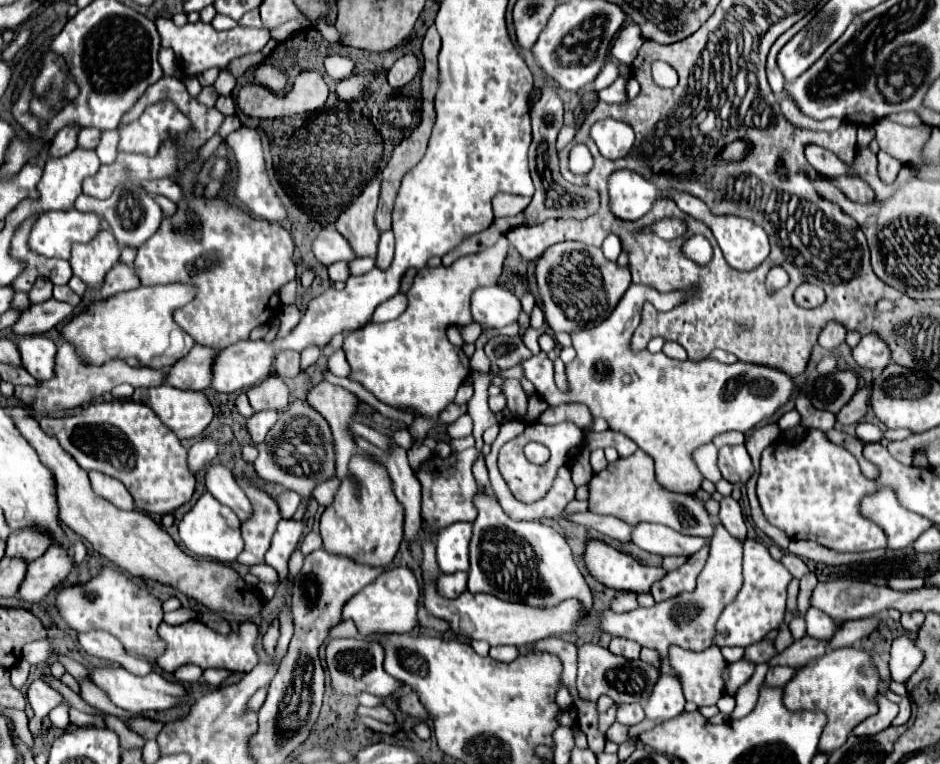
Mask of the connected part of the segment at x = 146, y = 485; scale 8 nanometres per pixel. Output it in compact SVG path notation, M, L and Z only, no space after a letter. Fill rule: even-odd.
M96 402L90 404L88 408L76 412L74 416L68 418L52 418L44 416L40 420L42 430L48 436L54 436L60 446L70 452L70 456L78 462L80 468L84 470L98 470L104 472L116 480L120 480L126 490L134 498L134 506L146 514L170 514L184 502L192 498L194 492L194 476L188 472L186 466L186 448L178 440L178 436L166 428L156 414L138 402Z

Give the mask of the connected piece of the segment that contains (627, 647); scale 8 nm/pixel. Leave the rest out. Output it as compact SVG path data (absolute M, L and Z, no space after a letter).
M612 638L608 650L612 654L618 654L618 656L624 656L628 660L636 660L638 654L640 654L640 644L628 640L628 638Z

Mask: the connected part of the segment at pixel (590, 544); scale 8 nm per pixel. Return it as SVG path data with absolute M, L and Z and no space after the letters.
M588 540L584 550L584 564L594 580L614 590L648 592L650 586L666 572L636 562L630 554L624 554L602 540Z

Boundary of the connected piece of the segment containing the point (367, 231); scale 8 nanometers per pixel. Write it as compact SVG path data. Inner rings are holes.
M376 176L356 198L356 202L350 204L336 220L336 230L348 240L348 244L352 244L352 252L356 252L356 258L376 258L380 238L380 232L374 224L378 192L380 178Z

